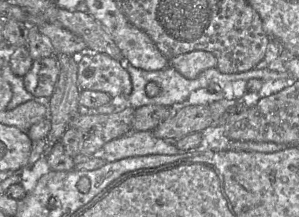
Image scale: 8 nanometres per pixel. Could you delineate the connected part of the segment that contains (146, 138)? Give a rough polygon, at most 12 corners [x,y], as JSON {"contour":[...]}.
{"contour":[[131,131],[93,157],[115,162],[137,156],[177,155],[174,142],[151,131]]}

